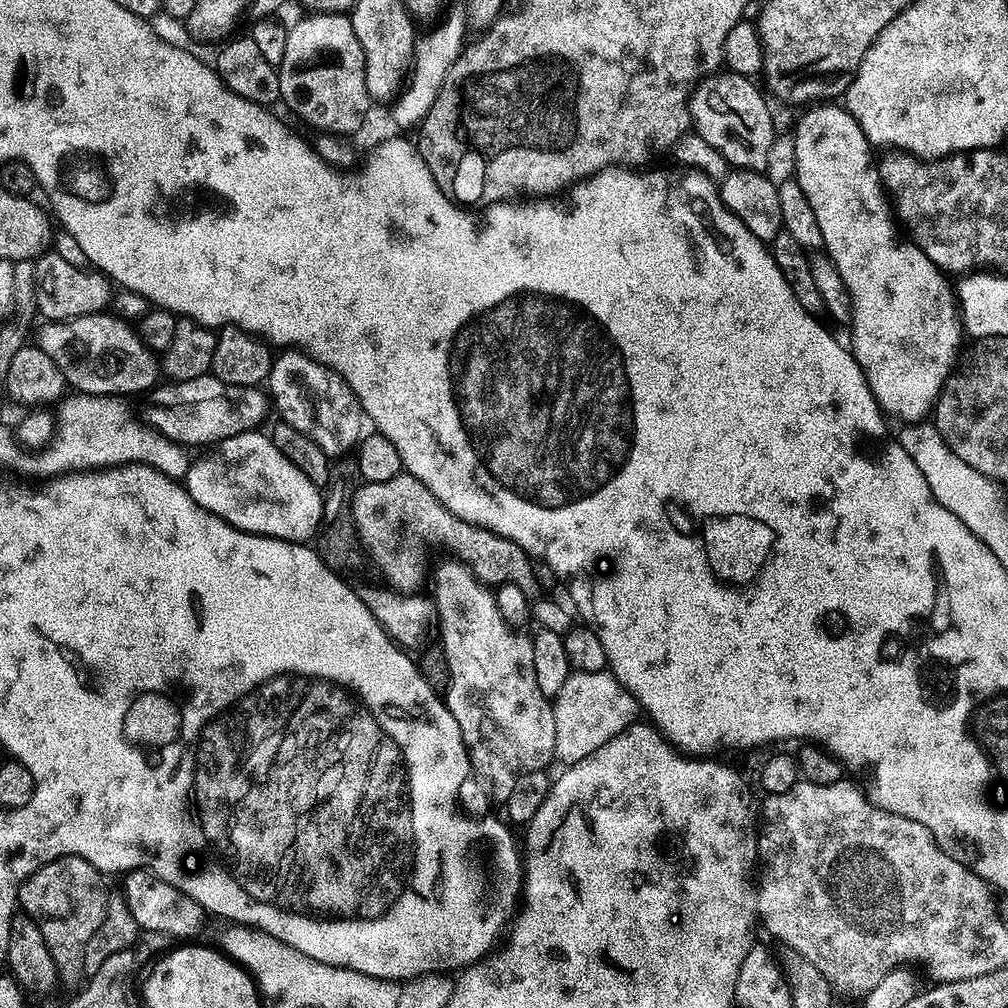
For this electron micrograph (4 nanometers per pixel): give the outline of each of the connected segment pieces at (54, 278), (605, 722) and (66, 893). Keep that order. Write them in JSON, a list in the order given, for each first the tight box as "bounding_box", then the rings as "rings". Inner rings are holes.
[{"bounding_box":[33,250,114,321],"rings":[[[55,250],[45,252],[39,260],[35,261],[33,278],[36,311],[40,316],[44,315],[45,321],[73,320],[79,316],[105,311],[114,295],[113,285],[103,272],[70,266]]]},{"bounding_box":[553,672,640,766],"rings":[[[572,672],[553,699],[553,714],[556,760],[567,766],[578,762],[576,752],[590,755],[635,723],[640,707],[611,672]],[[580,712],[596,712],[596,716],[588,716],[588,728],[580,728],[580,724],[584,724],[584,716],[580,716]],[[568,728],[572,728],[572,732],[568,732]],[[576,740],[580,740],[580,744],[576,744]],[[584,740],[588,740],[588,744],[584,744]]]},{"bounding_box":[19,856,110,985],"rings":[[[63,856],[39,868],[20,885],[19,907],[42,930],[61,985],[79,985],[85,979],[83,955],[87,942],[102,923],[110,893],[108,888],[104,889],[104,880],[90,862],[77,856]]]}]

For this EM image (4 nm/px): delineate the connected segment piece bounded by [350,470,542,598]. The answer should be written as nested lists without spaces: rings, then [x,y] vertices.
[[[401,470],[397,476],[388,479],[387,482],[361,483],[360,489],[352,496],[352,513],[350,519],[356,526],[356,533],[360,536],[360,542],[364,545],[365,553],[382,575],[385,576],[387,587],[395,589],[398,593],[416,594],[421,591],[424,584],[424,575],[428,572],[428,548],[445,548],[449,557],[455,558],[459,563],[465,564],[477,580],[485,586],[499,586],[502,584],[516,584],[522,594],[530,598],[541,595],[541,590],[534,573],[531,570],[532,560],[527,552],[524,552],[514,542],[486,530],[482,526],[474,526],[446,510],[418,478],[414,478],[409,472]]]

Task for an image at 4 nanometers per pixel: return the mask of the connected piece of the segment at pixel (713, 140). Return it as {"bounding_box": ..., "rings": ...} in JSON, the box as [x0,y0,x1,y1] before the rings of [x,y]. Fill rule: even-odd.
{"bounding_box":[688,70,777,172],"rings":[[[727,70],[717,71],[703,77],[692,88],[688,111],[692,114],[691,127],[695,135],[714,146],[733,169],[748,168],[751,172],[764,172],[768,164],[768,151],[772,138],[777,135],[766,110],[766,96],[755,88],[747,76],[737,76]]]}

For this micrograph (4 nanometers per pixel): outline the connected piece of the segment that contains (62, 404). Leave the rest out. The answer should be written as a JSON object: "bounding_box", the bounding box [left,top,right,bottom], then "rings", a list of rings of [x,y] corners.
{"bounding_box":[24,392,190,481],"rings":[[[85,392],[68,394],[59,401],[55,409],[55,428],[51,440],[39,450],[33,451],[24,460],[24,468],[32,476],[51,478],[66,472],[79,470],[107,470],[115,468],[118,464],[145,464],[172,480],[183,481],[188,475],[190,456],[187,456],[185,445],[175,444],[166,434],[162,434],[151,424],[140,420],[132,413],[132,408],[127,399],[118,396],[95,396]]]}

